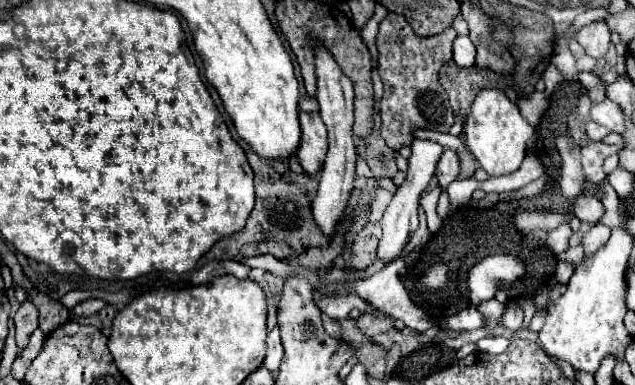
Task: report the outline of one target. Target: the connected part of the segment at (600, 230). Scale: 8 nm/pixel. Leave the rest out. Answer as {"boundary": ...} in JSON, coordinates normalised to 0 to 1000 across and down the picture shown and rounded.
{"boundary":[[[948,579],[935,584],[935,590],[917,616],[917,626],[913,626],[917,642],[920,642],[920,657],[935,657],[935,652],[942,652],[948,636],[954,636],[957,616],[961,616],[961,590],[954,590],[954,584],[948,584]]]}

